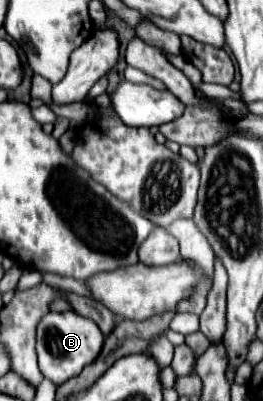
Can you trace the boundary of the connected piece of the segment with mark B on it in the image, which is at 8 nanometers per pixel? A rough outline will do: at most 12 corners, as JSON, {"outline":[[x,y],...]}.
{"outline":[[75,311],[37,327],[43,377],[77,377],[103,347],[99,327]]}

